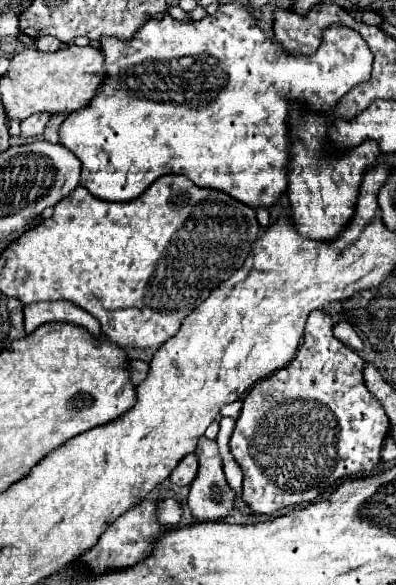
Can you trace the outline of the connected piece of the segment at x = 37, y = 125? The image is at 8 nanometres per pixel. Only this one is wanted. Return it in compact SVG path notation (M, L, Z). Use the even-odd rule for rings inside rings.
M35 113L35 115L27 117L27 119L23 119L21 121L21 137L41 135L47 121L49 121L49 115L45 115L45 113Z

